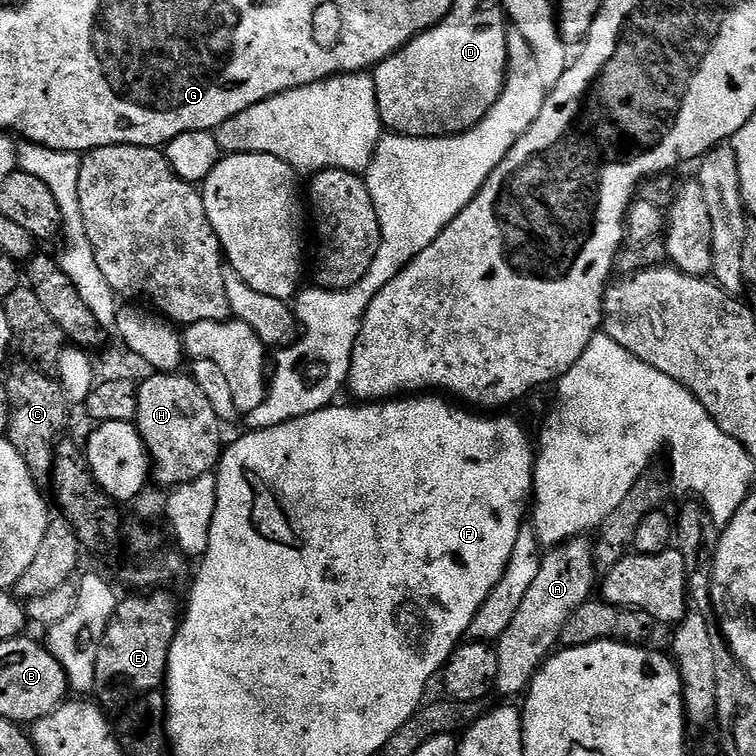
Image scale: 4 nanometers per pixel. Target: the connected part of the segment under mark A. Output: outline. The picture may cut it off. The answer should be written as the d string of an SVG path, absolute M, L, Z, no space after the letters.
M587 537L565 541L547 552L549 553L541 557L540 570L510 626L494 646L497 656L494 688L506 696L521 695L527 689L537 669L557 647L566 618L593 593L592 578L596 574L596 567L592 557L592 544Z

